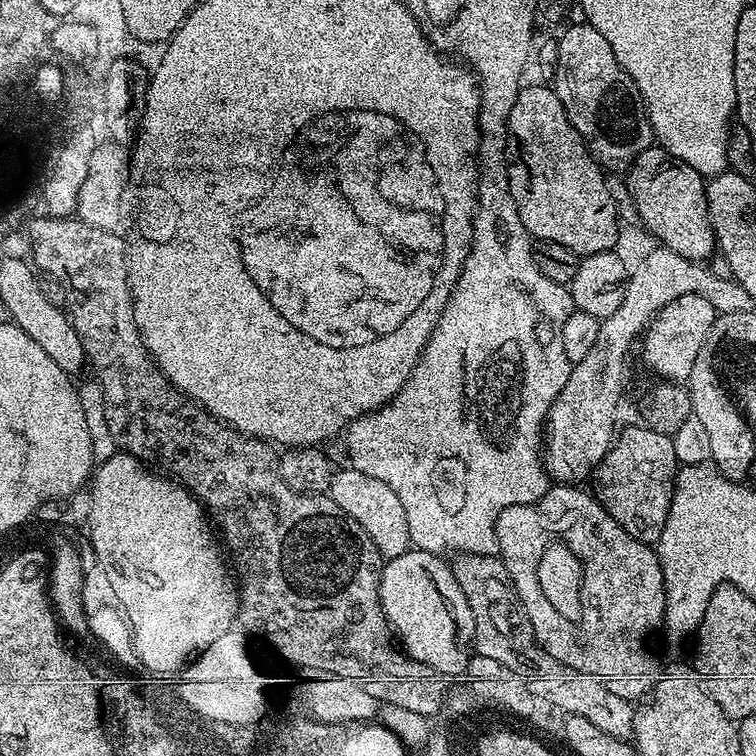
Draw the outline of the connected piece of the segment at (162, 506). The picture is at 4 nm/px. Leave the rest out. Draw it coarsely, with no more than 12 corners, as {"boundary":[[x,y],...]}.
{"boundary":[[117,451],[86,536],[143,658],[238,620],[209,517]]}

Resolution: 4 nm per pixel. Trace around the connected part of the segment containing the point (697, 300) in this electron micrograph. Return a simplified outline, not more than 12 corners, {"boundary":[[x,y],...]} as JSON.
{"boundary":[[704,296],[674,298],[648,325],[644,364],[687,381],[717,312]]}

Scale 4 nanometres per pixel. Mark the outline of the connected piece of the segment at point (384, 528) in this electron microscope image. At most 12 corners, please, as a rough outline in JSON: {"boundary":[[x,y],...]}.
{"boundary":[[351,466],[327,495],[393,560],[412,548],[402,502]]}

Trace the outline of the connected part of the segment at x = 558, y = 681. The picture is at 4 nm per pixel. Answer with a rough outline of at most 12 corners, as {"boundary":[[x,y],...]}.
{"boundary":[[499,555],[450,567],[479,655],[619,740],[634,708],[537,642]]}

